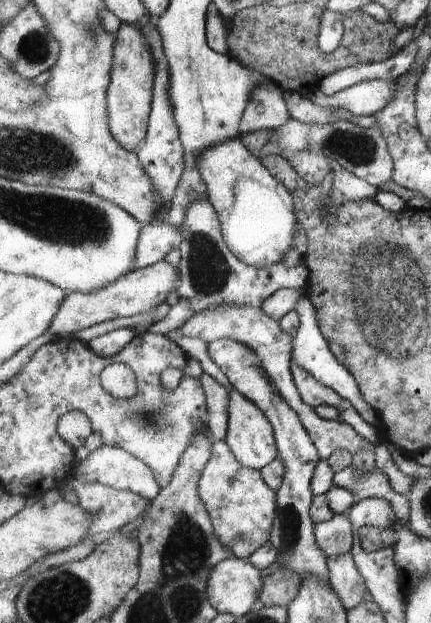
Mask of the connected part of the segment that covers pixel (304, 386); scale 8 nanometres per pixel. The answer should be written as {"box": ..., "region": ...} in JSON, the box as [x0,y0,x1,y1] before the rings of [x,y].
{"box":[291,361,344,408],"region":[[[294,361],[291,372],[294,374],[299,394],[302,395],[302,399],[307,405],[313,407],[330,405],[338,408],[343,403],[344,398],[337,391],[333,391],[331,387],[326,387],[321,381],[317,381],[311,373],[307,373],[303,367],[299,367],[297,361]]]}

